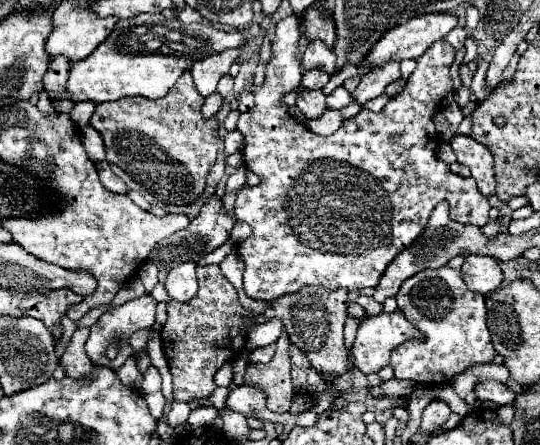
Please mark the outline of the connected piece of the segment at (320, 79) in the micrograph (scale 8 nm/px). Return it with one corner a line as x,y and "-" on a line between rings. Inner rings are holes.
322,69
304,71
304,77
302,77
302,85
306,89
322,89
328,81
330,81
330,75
326,71
322,71

